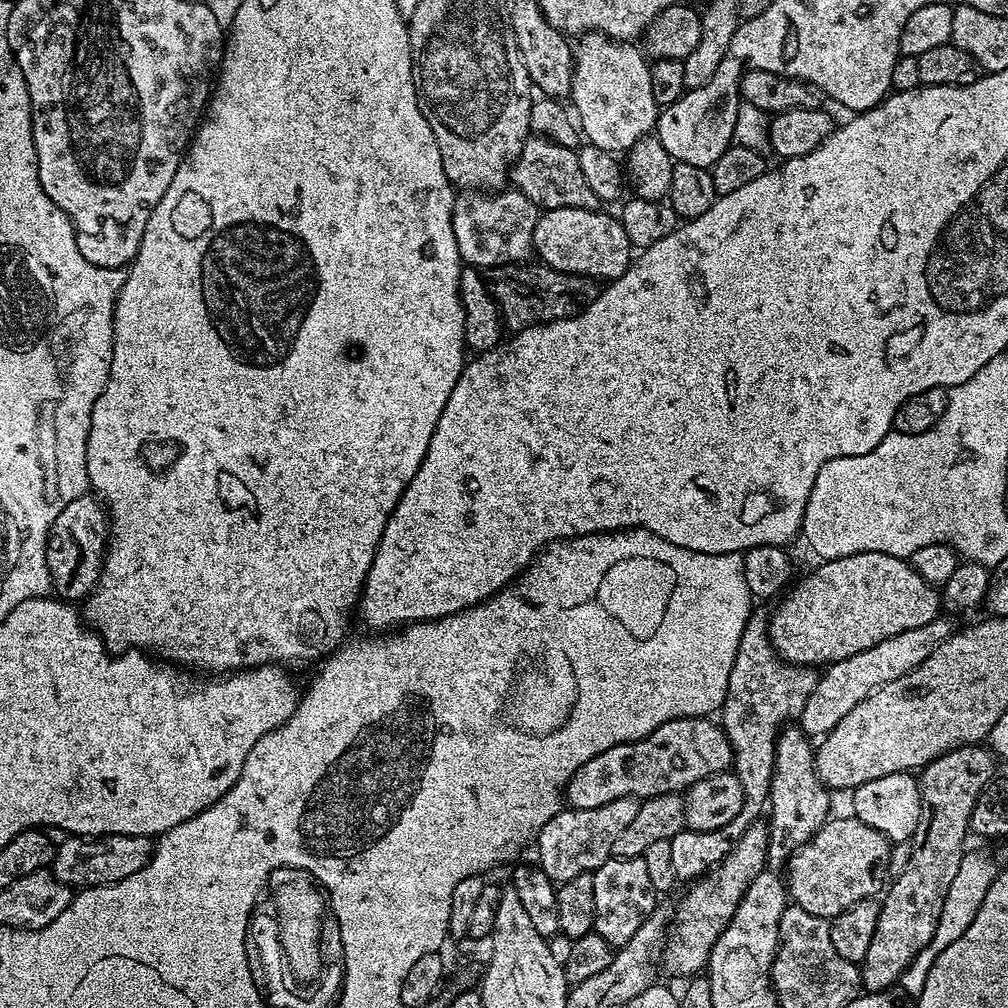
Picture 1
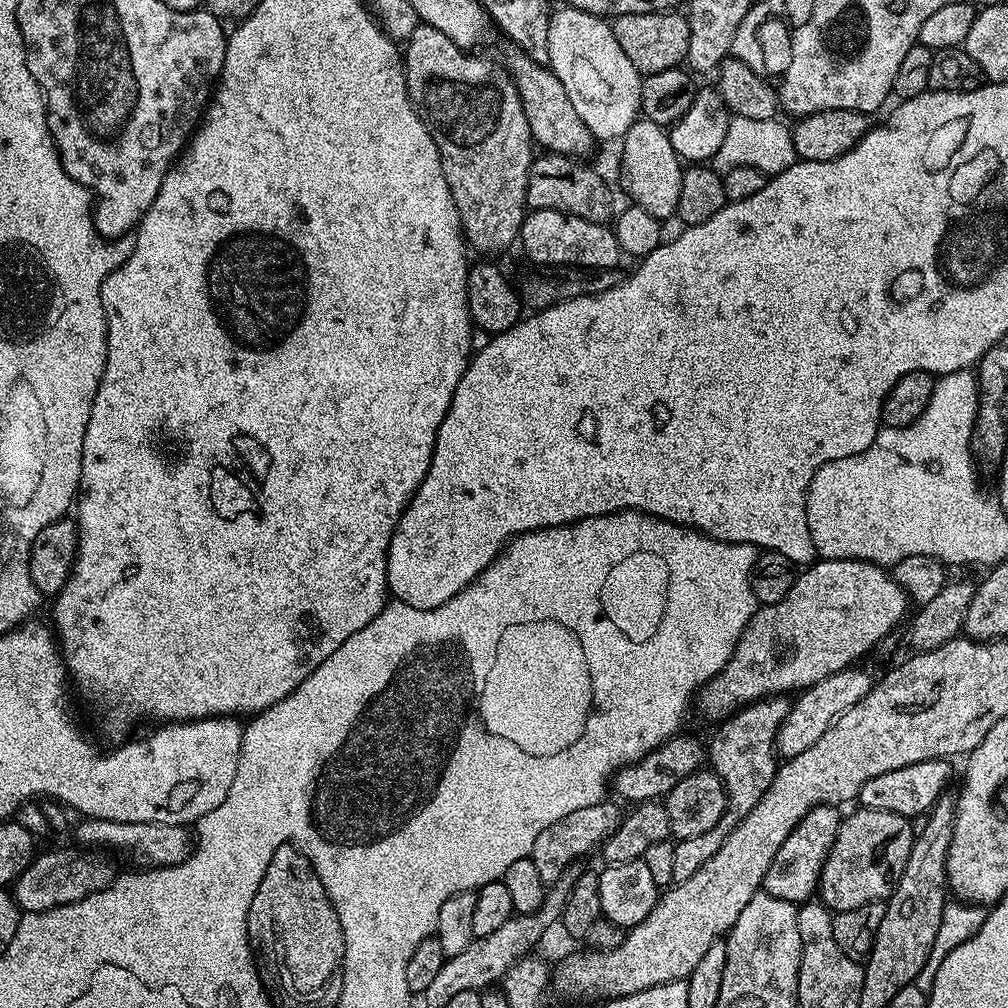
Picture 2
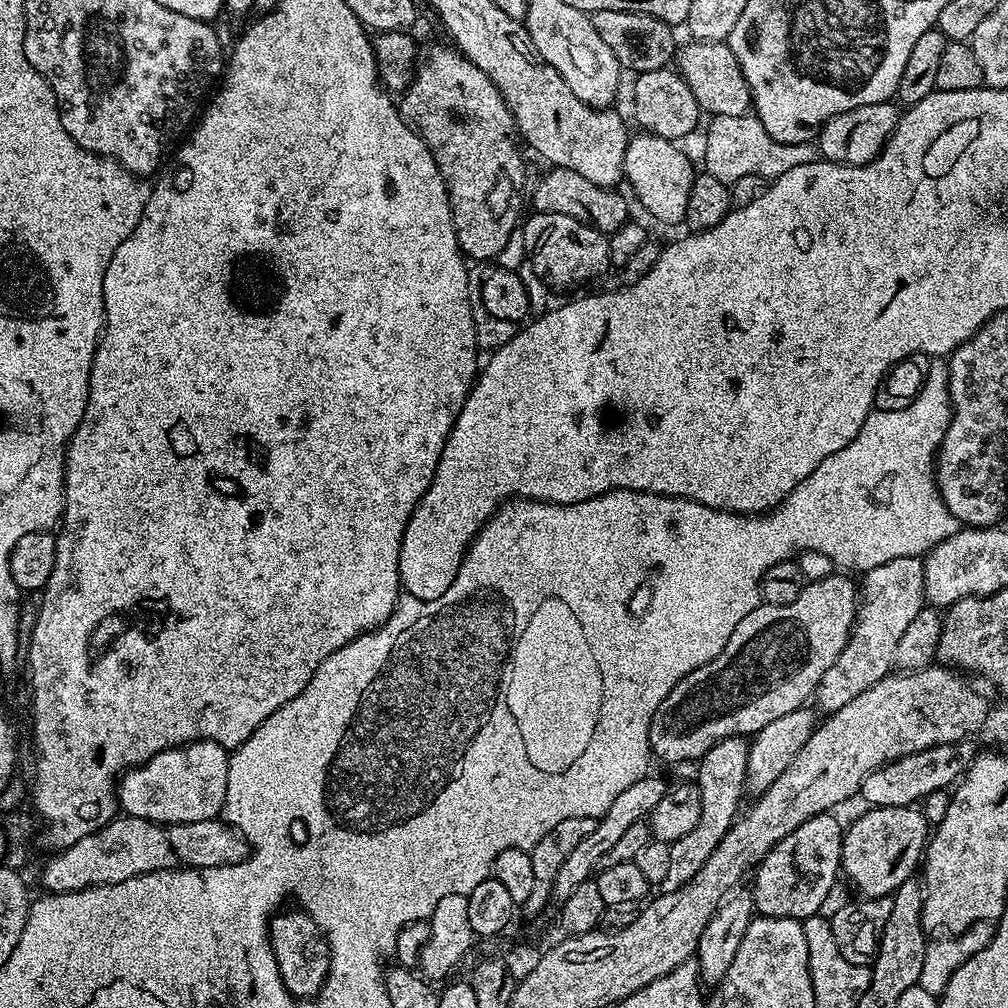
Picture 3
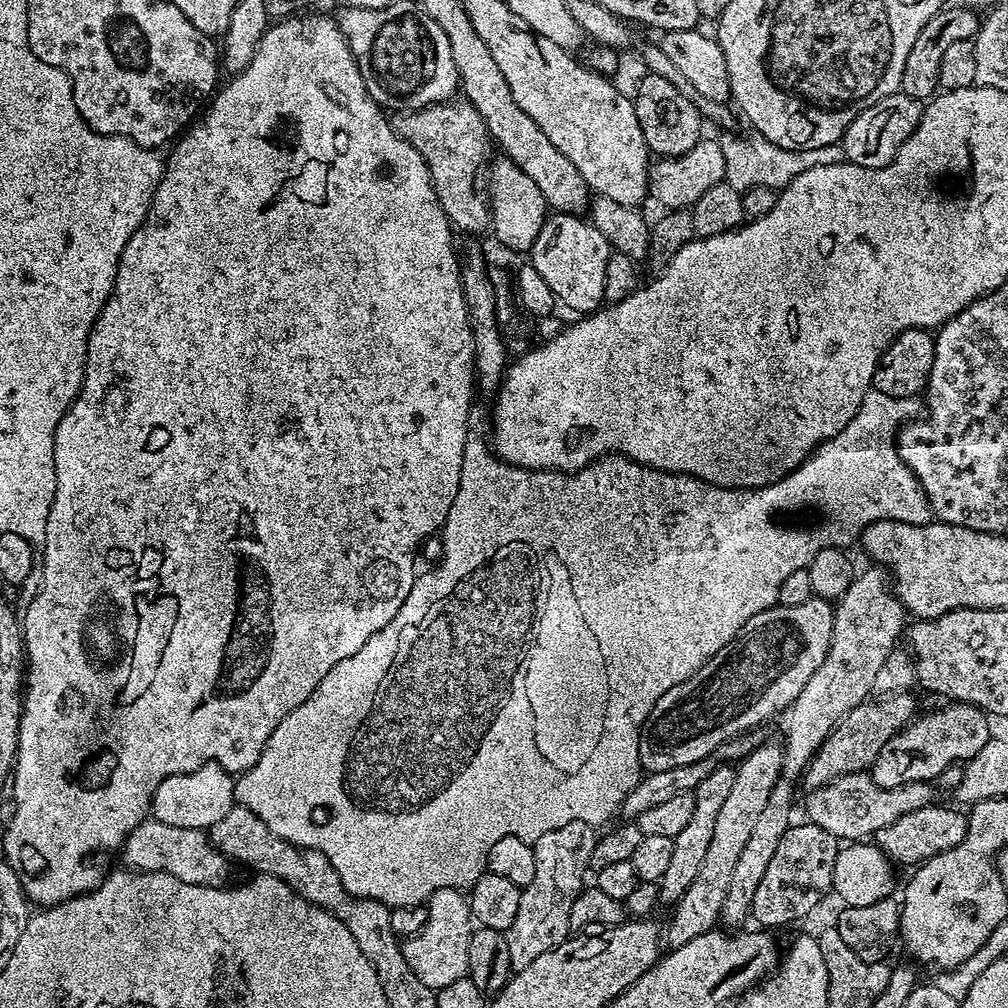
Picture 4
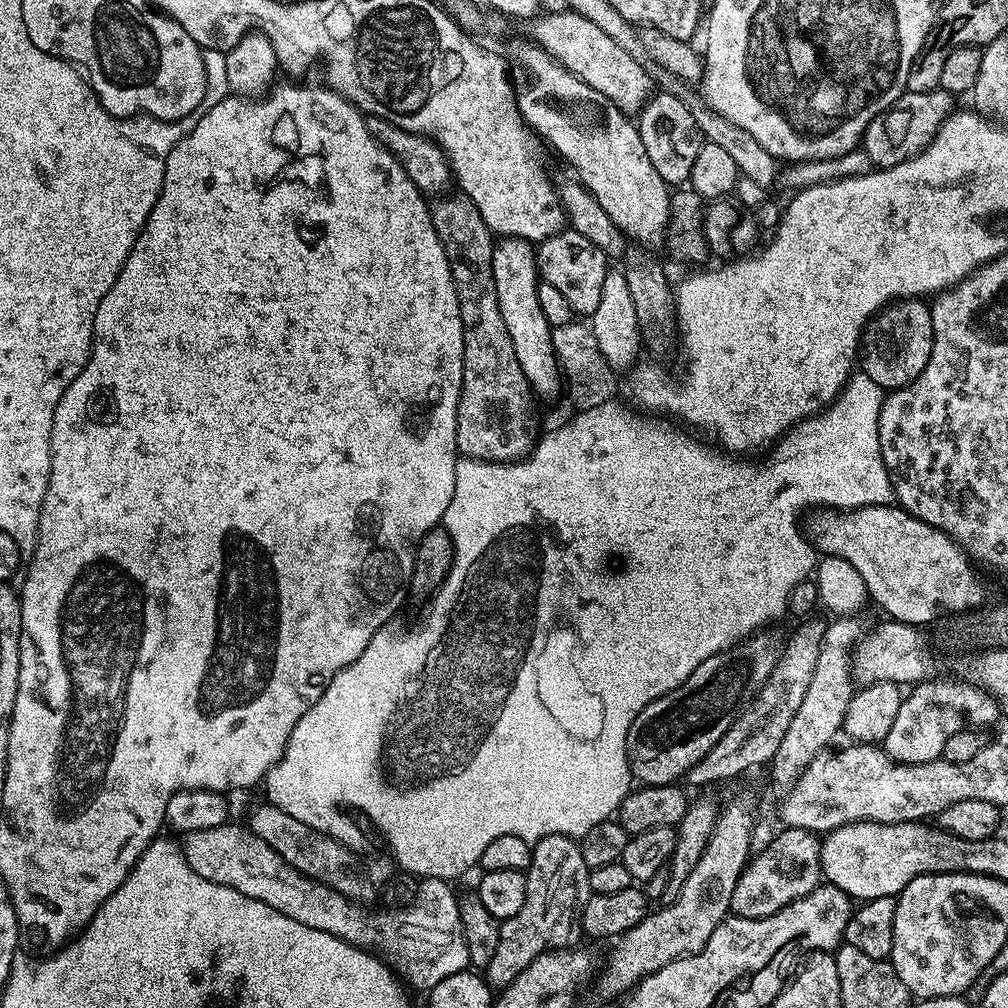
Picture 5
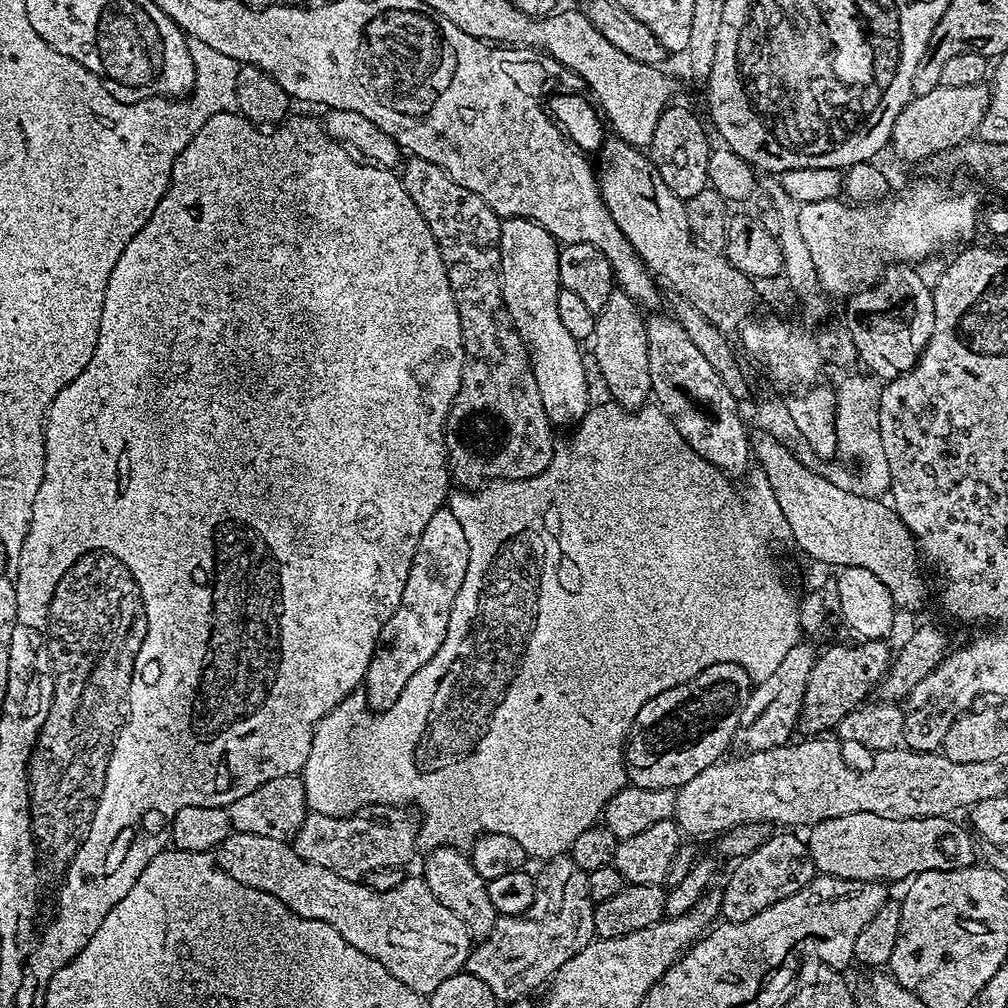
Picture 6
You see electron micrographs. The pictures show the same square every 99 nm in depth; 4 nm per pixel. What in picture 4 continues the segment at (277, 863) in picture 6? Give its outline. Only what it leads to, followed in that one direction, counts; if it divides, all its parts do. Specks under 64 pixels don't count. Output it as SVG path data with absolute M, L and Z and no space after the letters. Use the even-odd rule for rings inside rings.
M145 818L142 823L132 828L132 833L126 837L122 845L124 852L125 869L133 872L169 872L174 878L178 878L187 884L207 884L220 886L225 883L228 876L230 861L223 856L212 844L209 833L202 828L183 828L182 826L166 826L166 822L158 822L151 818ZM443 888L438 890L426 901L428 917L422 926L422 930L403 941L404 957L410 962L410 970L426 982L433 990L439 990L450 986L450 982L458 982L468 975L468 943L474 931L472 913L468 911L468 902L463 891L455 888Z

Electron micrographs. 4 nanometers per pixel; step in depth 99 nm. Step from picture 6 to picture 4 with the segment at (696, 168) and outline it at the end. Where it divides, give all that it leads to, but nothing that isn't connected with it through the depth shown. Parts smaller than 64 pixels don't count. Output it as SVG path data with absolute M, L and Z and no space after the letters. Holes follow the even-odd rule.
M644 74L640 80L640 85L634 91L634 103L636 113L638 114L638 126L642 126L642 138L646 138L646 146L653 157L678 157L693 150L695 144L700 141L702 131L702 117L694 102L686 98L673 83L668 82L664 77L658 77L651 74Z

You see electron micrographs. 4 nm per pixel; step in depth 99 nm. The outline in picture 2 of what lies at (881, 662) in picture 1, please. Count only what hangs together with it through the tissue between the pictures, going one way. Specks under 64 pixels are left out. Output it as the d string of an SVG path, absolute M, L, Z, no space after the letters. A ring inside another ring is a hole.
M864 666L843 668L840 672L830 674L830 678L822 678L822 682L803 689L791 701L786 718L776 735L776 751L781 757L797 756L802 754L802 750L814 746L814 742L818 742L818 738L822 738L822 734L830 730L830 726L839 716L846 714L850 706L862 702L862 698L870 694L874 676L860 667Z

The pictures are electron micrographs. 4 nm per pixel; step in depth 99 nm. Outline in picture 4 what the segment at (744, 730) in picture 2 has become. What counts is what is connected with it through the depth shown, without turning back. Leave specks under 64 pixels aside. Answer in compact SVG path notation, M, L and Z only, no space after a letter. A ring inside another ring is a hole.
M718 766L702 782L698 782L694 792L694 814L677 836L672 837L674 842L674 854L670 858L670 863L666 869L666 874L658 881L660 888L660 900L668 906L675 906L689 889L694 878L698 876L698 869L702 866L702 858L706 858L706 846L710 846L710 838L714 834L714 825L718 819L718 813L726 803L726 798L730 794L730 786L734 782L735 767Z

